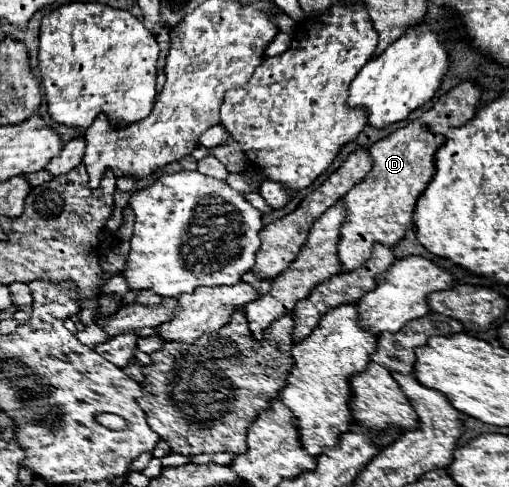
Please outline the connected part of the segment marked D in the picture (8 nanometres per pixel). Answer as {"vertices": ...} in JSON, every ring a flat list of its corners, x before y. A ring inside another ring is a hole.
{"vertices":[[463,81,461,85,453,87,451,91,447,91,443,97,439,97,435,101,435,105,423,113,421,117,409,121,405,127,397,129,395,133,391,133,389,137,369,145,369,155,373,157,373,167,367,173,367,177,355,185,343,199,343,209,345,209,345,219,341,223,339,229,339,243,337,243,337,257,341,263,341,273,349,273,357,267,361,267,369,257,371,257,371,249,375,243,387,245,387,247,395,247,397,241,405,235,405,231,411,227,411,217,413,217,413,209,417,205,417,199,421,197,421,193,425,191,425,187,429,185,433,173,435,173,435,151,443,145,445,137,435,133,433,127,441,125,441,127,455,127,455,125,465,125,473,115,475,115,475,107,479,101,479,87,473,85,471,81]]}

